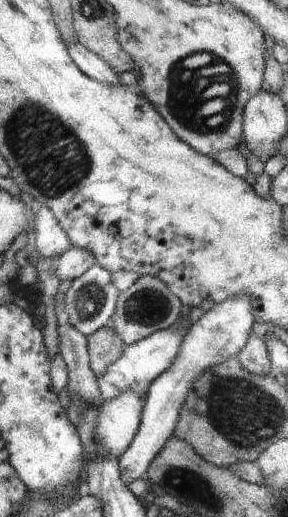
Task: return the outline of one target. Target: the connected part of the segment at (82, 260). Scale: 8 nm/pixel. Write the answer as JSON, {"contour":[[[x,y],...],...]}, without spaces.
{"contour":[[[72,245],[53,261],[53,271],[61,281],[73,281],[95,264],[96,259],[90,251]]]}

